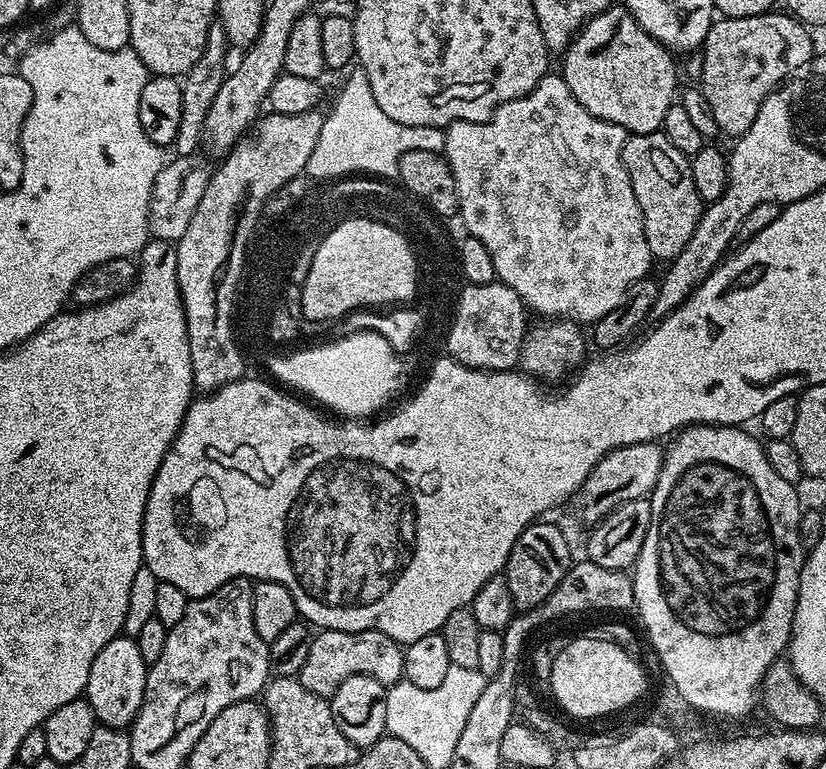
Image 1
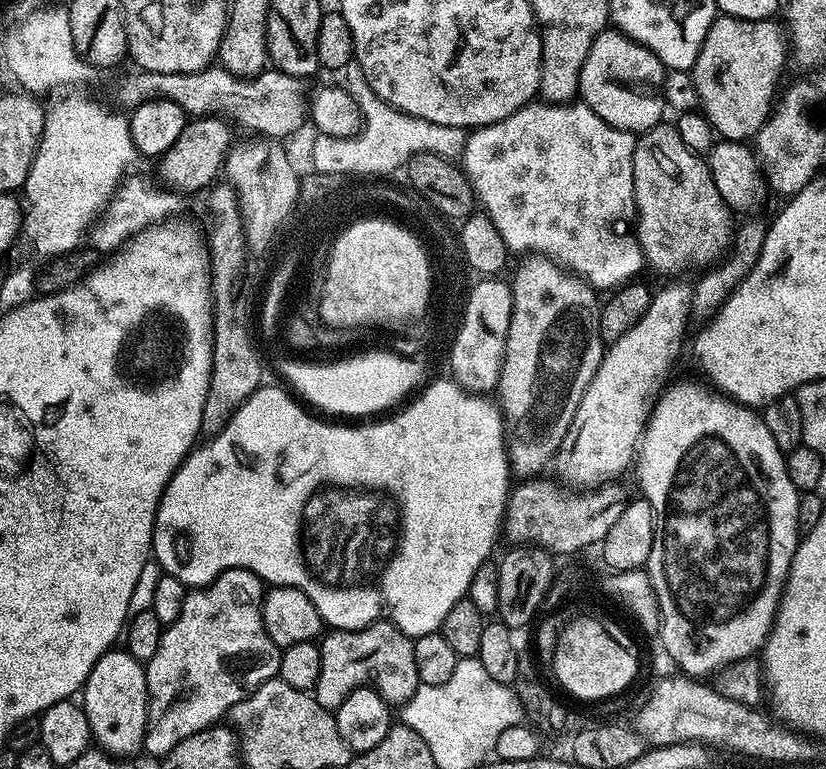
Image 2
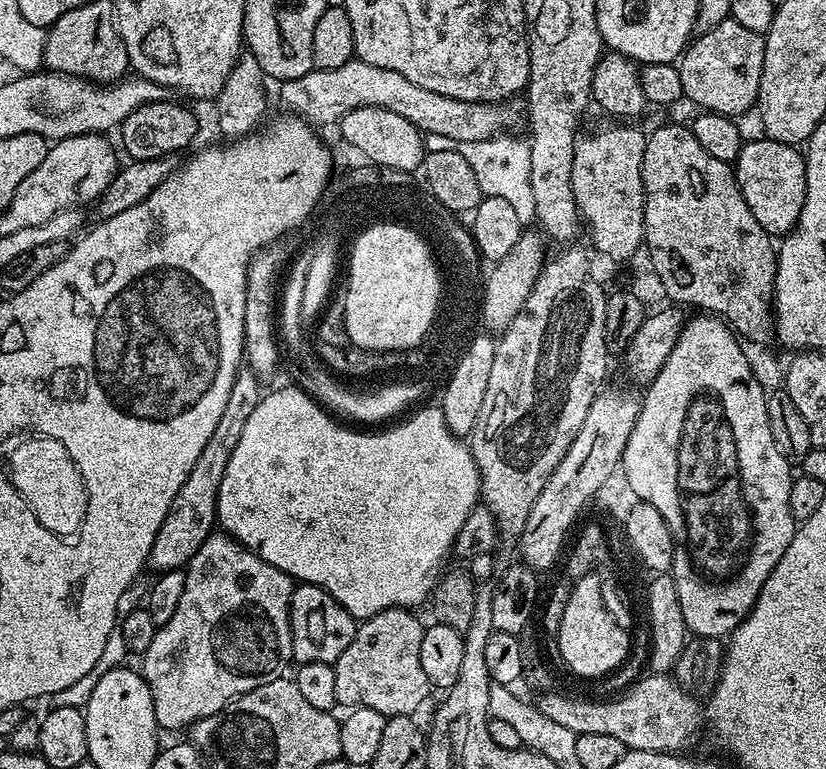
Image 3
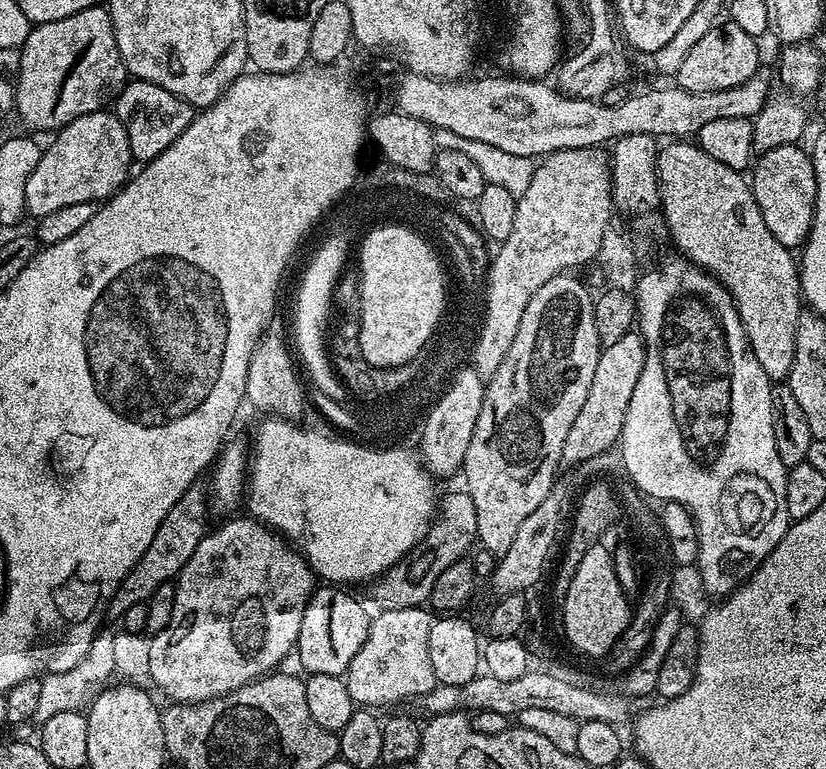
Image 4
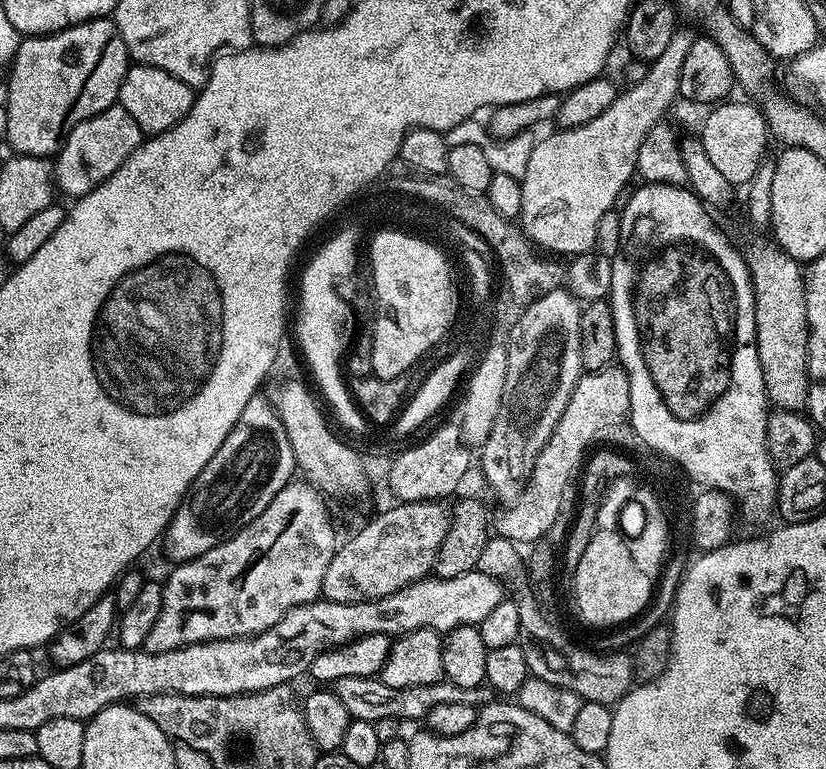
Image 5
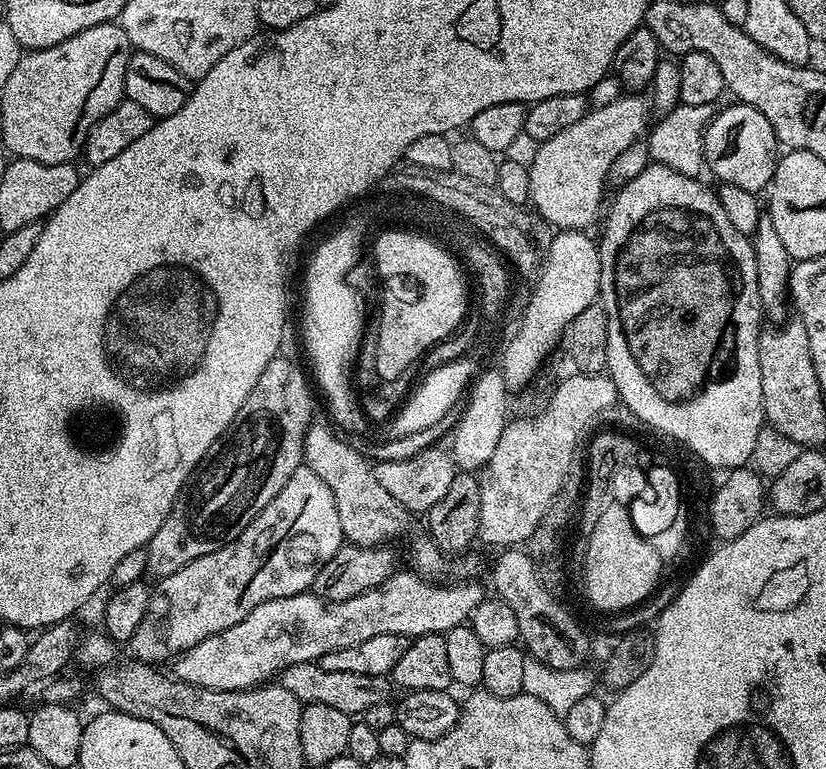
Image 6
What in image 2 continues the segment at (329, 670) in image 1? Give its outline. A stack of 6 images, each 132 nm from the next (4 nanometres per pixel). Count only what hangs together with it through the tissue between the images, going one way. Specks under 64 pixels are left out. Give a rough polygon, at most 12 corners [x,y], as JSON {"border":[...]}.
{"border":[[387,618],[319,645],[314,695],[402,706],[421,685],[413,637]]}

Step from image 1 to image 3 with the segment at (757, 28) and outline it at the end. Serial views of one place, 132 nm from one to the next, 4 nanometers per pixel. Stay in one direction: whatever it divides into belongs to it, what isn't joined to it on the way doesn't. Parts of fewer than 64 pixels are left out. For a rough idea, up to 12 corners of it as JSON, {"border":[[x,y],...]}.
{"border":[[730,18],[678,61],[685,101],[757,107],[764,36]]}

